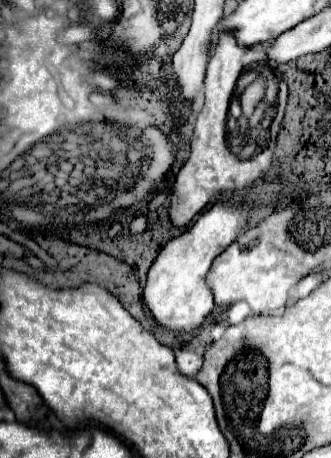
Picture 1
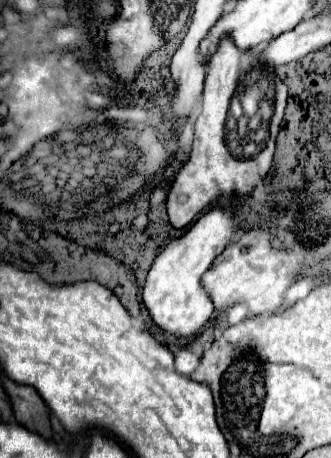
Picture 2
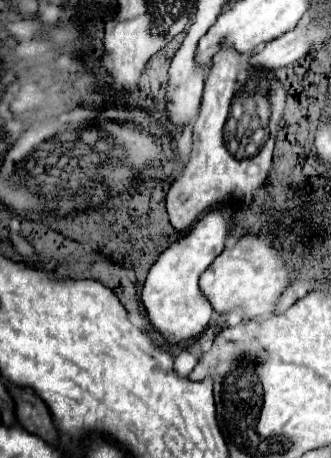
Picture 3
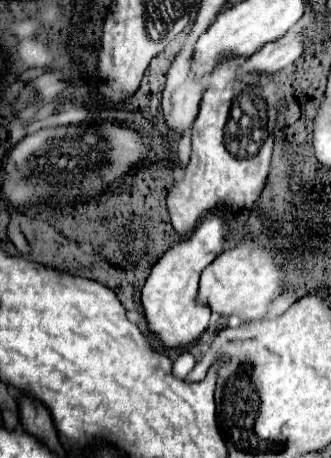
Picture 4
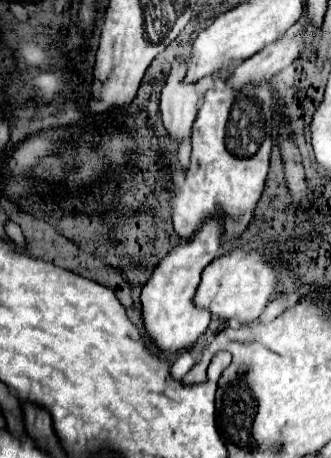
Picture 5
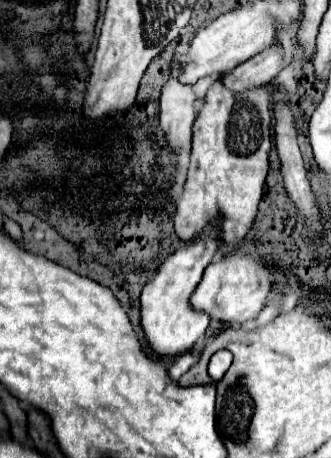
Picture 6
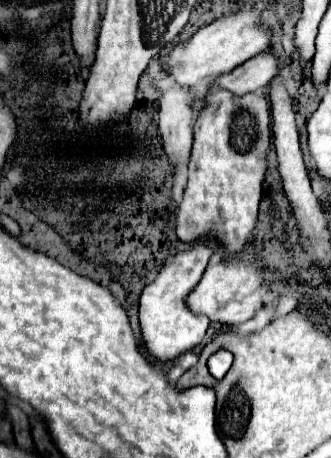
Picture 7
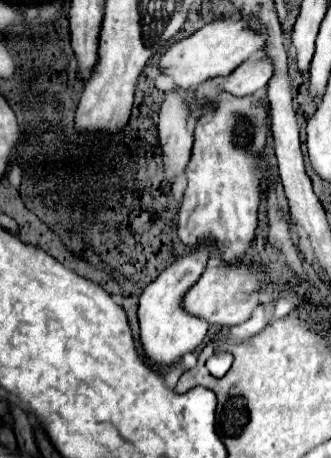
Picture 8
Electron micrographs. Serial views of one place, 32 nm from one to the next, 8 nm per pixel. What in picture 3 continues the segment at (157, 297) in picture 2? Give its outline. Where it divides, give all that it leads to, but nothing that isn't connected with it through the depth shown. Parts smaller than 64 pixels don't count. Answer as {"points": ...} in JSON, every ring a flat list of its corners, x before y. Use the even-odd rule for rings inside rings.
{"points":[[210,210,192,226,186,236,172,242,152,264,142,288,142,304,148,310,150,322,166,340,188,340,198,336,208,326,214,310,208,298,202,294,198,280,202,272,212,264,212,260,224,250,230,234,232,220,220,210]]}

